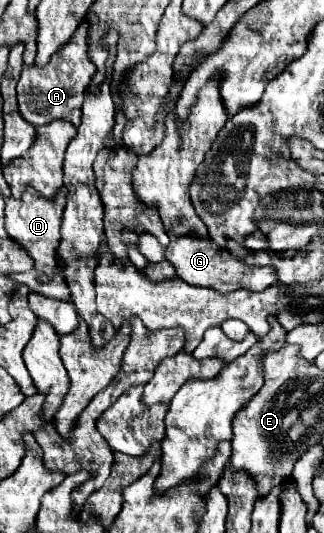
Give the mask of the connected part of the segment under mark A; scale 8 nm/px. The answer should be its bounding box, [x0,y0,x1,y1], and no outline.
[18,21,96,127]

